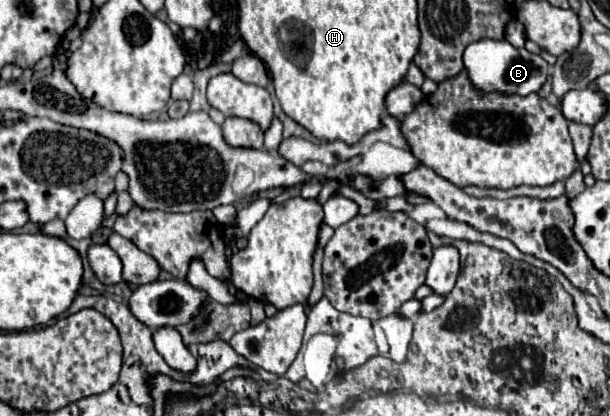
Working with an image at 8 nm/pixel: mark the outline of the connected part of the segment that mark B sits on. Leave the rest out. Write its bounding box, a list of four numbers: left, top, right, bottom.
[463,38,549,96]

